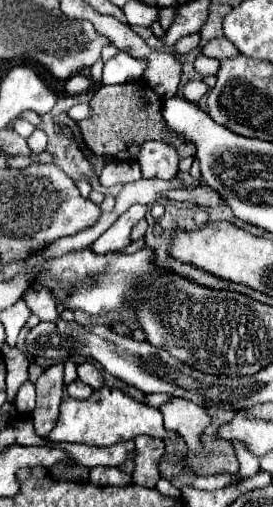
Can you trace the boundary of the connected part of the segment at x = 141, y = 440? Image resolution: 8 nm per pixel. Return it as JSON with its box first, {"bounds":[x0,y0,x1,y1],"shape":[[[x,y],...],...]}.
{"bounds":[133,437,165,487],"shape":[[[137,437],[135,451],[137,451],[137,459],[135,459],[133,483],[141,487],[155,487],[159,481],[157,463],[165,451],[165,441],[153,437]]]}

